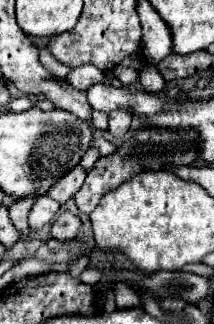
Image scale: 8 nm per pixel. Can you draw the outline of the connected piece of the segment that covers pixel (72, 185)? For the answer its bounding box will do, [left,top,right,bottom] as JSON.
[48,166,86,204]

